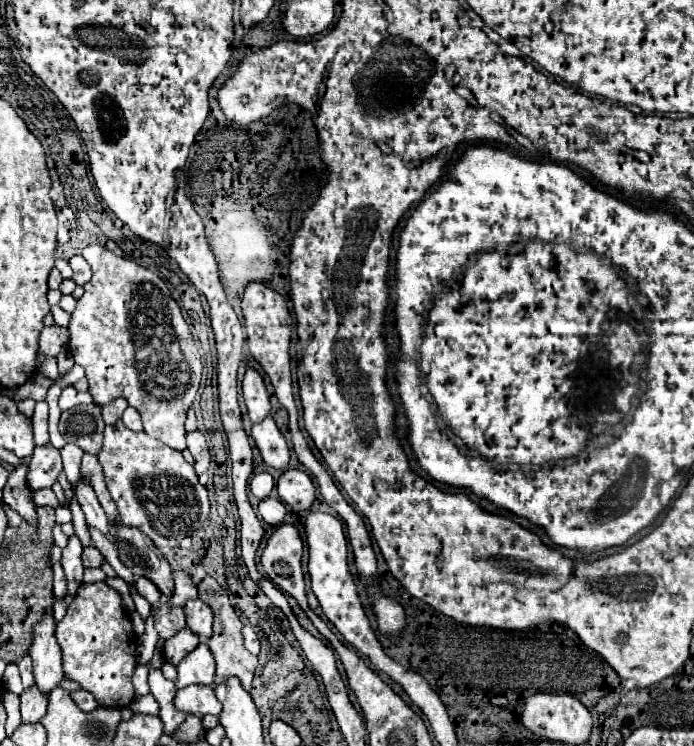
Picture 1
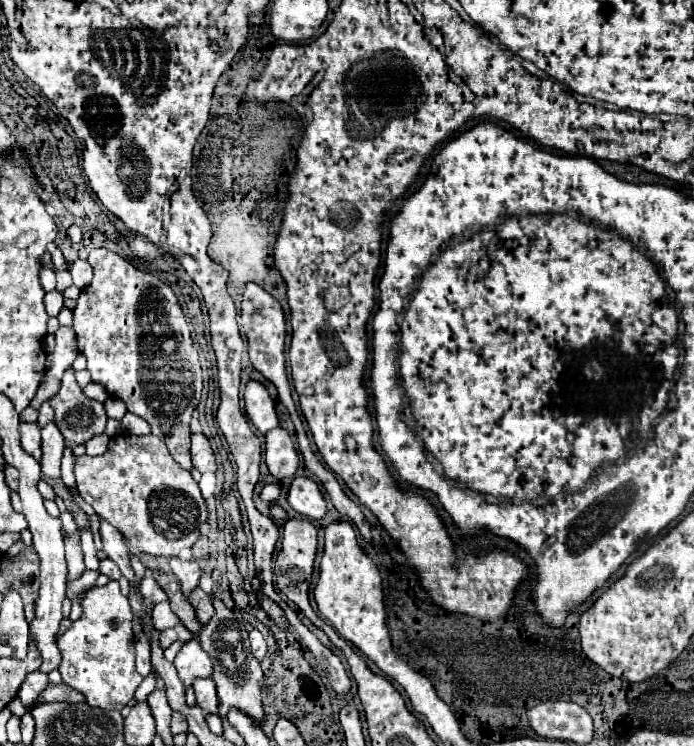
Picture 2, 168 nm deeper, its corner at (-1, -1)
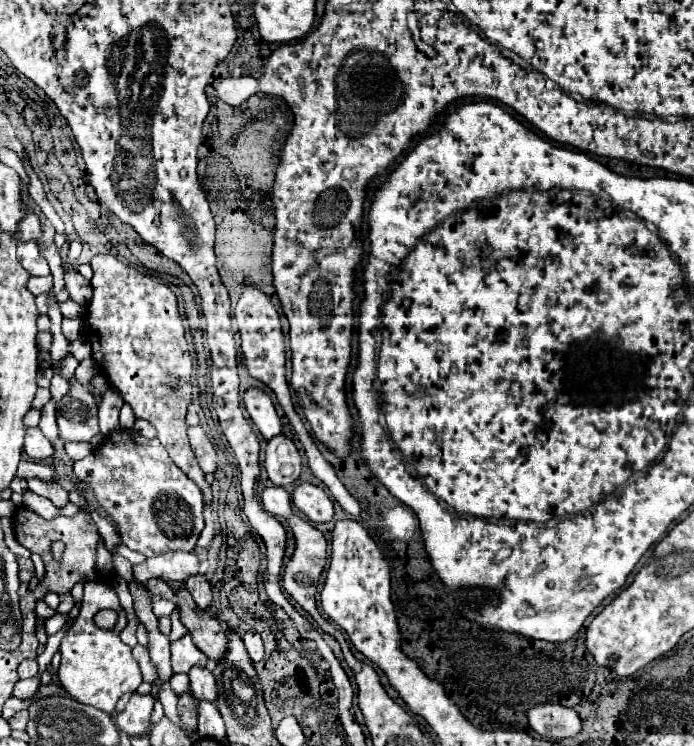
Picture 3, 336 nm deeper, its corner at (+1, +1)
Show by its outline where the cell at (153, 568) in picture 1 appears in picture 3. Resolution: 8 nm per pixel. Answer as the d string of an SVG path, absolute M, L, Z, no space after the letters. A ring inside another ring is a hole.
M185 588L177 590L177 596L181 598L181 622L189 630L195 646L199 646L211 660L221 662L227 654L227 628L223 628L215 616L209 616L205 610L201 612Z

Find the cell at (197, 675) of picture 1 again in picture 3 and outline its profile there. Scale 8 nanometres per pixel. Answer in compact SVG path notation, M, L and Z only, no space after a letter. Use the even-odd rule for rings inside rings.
M185 634L177 642L171 642L171 666L173 672L189 672L193 666L205 666L207 656L193 644L191 636Z

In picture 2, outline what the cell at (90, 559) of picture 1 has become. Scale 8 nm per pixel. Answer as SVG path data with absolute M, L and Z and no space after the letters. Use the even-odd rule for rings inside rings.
M109 558L101 560L101 566L99 566L99 572L101 572L101 574L105 574L105 576L109 576L111 580L117 580L117 578L121 576L121 572L119 572L117 564L115 564L113 560L109 560Z

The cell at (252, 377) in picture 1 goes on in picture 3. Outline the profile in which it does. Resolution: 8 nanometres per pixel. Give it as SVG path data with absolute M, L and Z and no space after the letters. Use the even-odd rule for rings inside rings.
M249 388L245 392L245 408L253 420L253 424L259 428L265 440L271 440L273 436L281 434L281 420L277 418L277 410L273 400L259 388Z

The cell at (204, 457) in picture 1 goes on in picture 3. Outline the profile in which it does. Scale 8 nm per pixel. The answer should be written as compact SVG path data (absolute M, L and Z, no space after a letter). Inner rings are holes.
M193 426L189 428L189 442L191 442L191 448L195 452L195 458L199 460L199 466L205 474L213 474L217 464L215 464L215 448L213 444L209 442L207 434L203 432L201 426Z

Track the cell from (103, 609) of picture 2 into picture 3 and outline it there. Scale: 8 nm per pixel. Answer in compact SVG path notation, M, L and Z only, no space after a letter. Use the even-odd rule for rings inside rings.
M87 582L85 594L81 602L81 610L73 626L67 630L63 642L61 642L61 666L59 666L59 678L63 688L71 698L77 702L95 706L97 710L103 710L107 714L115 712L115 704L125 692L135 692L139 684L143 682L141 668L137 660L131 656L131 648L121 642L119 632L125 628L127 618L119 604L119 598L115 590L107 582ZM99 610L115 610L117 612L117 624L111 630L103 630L95 624L93 616Z

